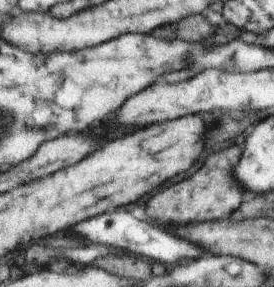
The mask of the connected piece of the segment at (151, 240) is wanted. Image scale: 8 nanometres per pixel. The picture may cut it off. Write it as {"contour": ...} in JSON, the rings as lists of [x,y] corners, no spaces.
{"contour":[[[123,209],[115,211],[115,213],[105,213],[101,217],[93,217],[89,221],[83,221],[71,231],[72,235],[77,234],[79,237],[85,237],[87,241],[91,241],[88,244],[103,243],[105,245],[113,245],[113,247],[120,247],[151,262],[159,261],[164,265],[169,263],[175,266],[179,259],[185,257],[193,261],[193,259],[197,259],[207,253],[207,251],[197,247],[193,242],[176,237],[175,234],[165,231],[159,226],[149,225],[147,221],[139,221],[139,217],[135,217],[131,211],[123,211]]]}

